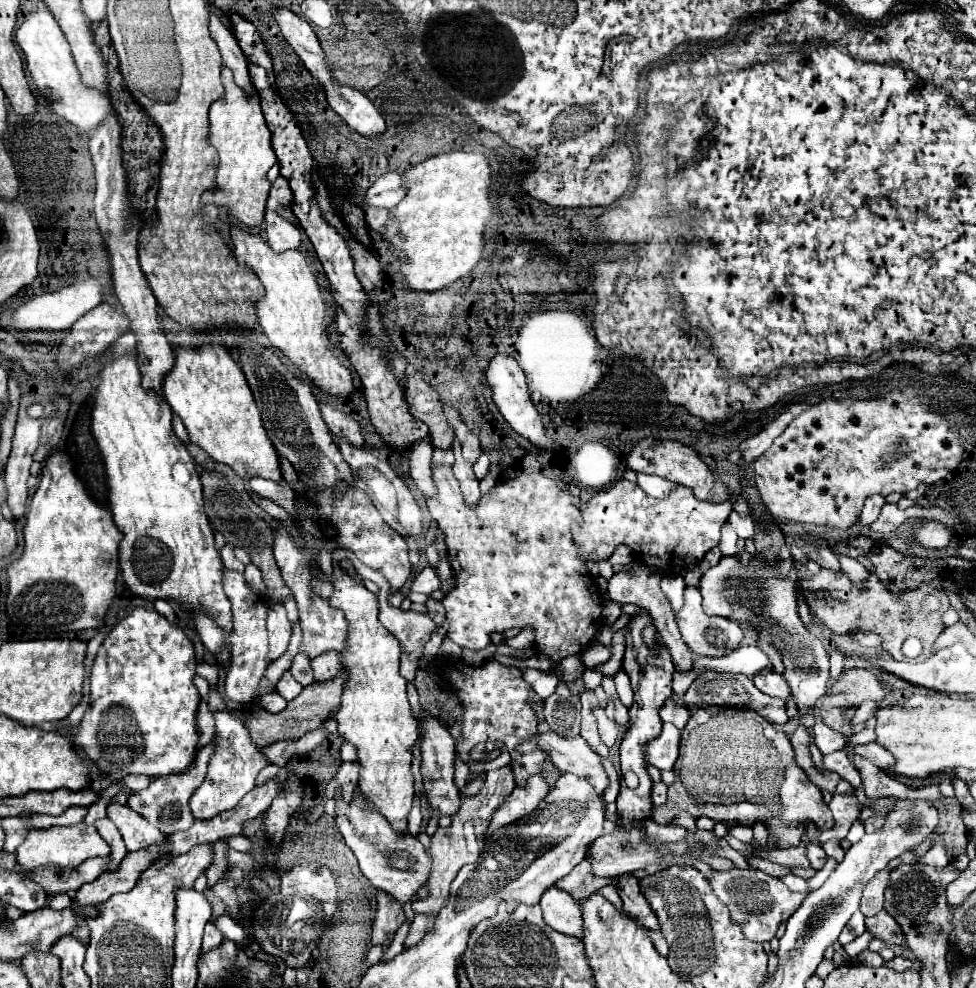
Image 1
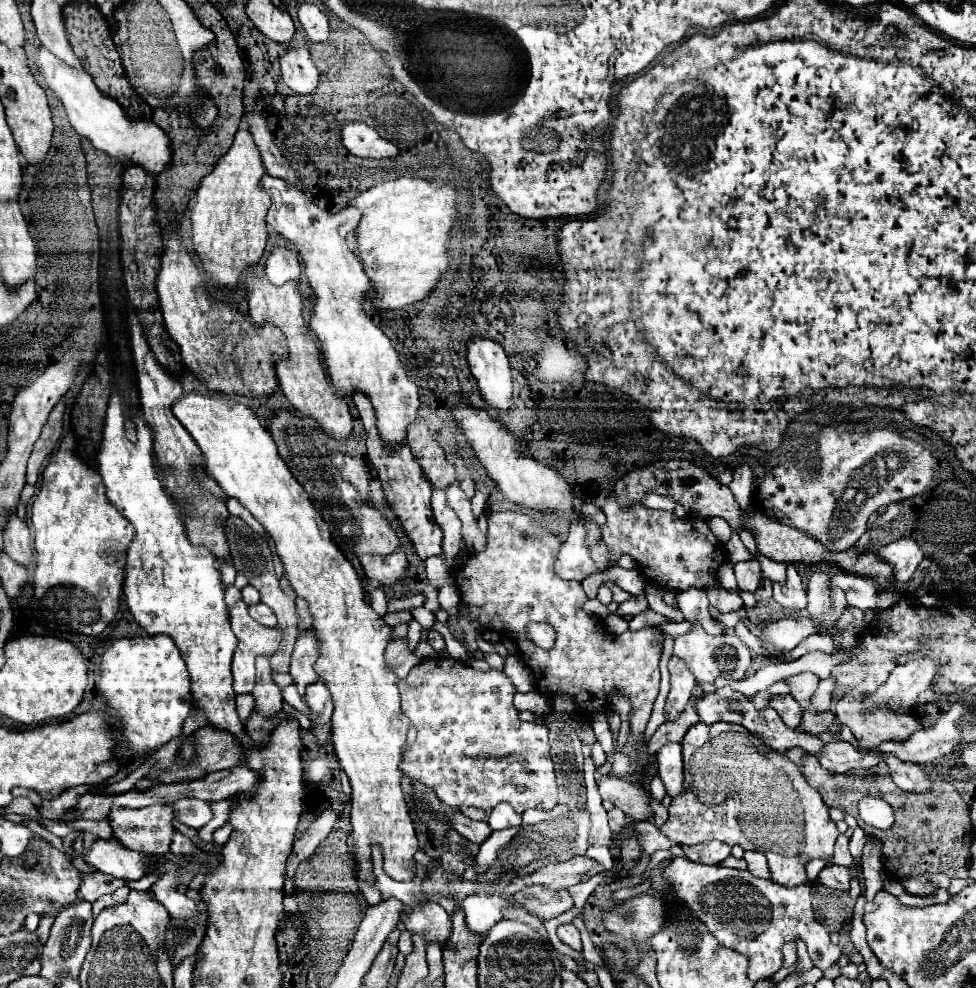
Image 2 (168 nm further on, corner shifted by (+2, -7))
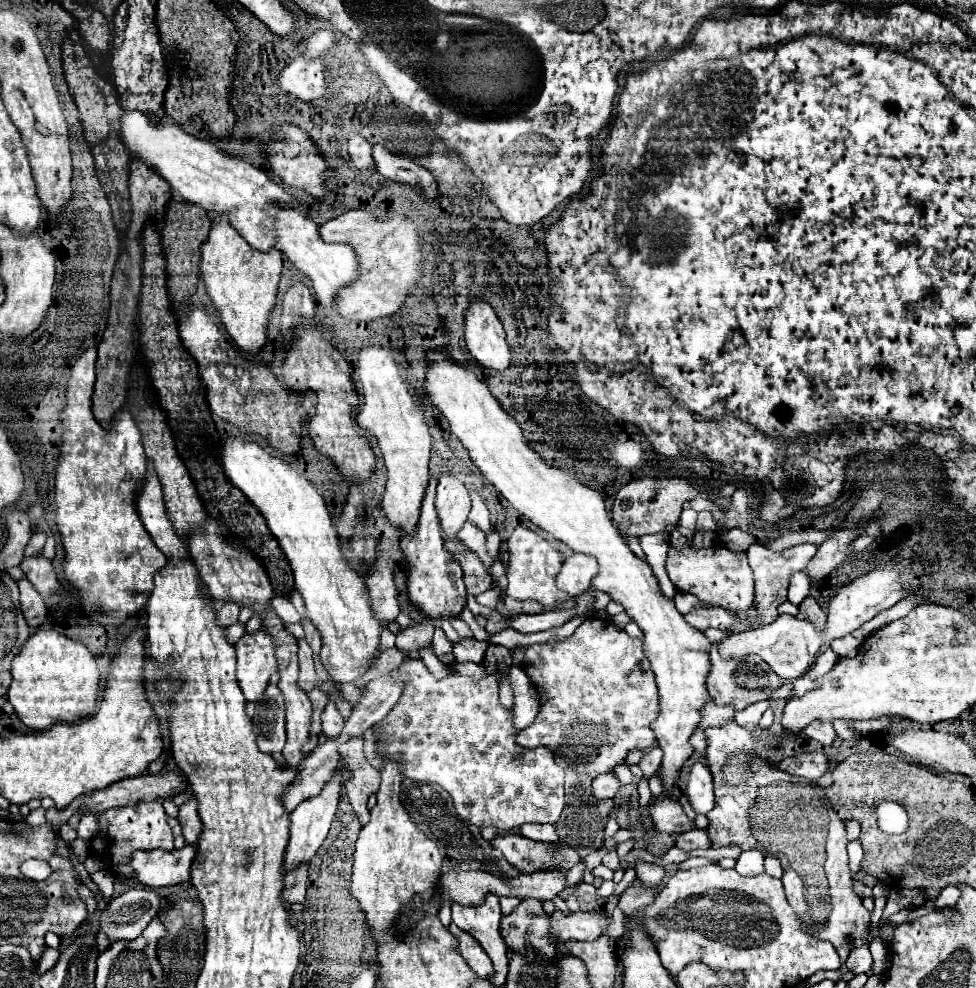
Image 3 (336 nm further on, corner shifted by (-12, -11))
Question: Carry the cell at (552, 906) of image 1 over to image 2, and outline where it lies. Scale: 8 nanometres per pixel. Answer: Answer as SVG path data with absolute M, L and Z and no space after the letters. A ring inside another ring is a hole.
M562 924L558 926L558 938L568 944L574 950L582 950L582 942L580 942L580 932L574 924Z

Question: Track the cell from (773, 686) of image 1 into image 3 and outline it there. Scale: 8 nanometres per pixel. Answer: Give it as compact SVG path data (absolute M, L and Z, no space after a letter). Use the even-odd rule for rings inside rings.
M814 720L810 726L806 726L806 730L804 730L804 734L808 736L808 738L812 738L812 740L818 740L820 744L824 744L824 746L830 746L838 736L836 736L836 730L834 730L834 726L830 724L830 722L822 722L822 720Z

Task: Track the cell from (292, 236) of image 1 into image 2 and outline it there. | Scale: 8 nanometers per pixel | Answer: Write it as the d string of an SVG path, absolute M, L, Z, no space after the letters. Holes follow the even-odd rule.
M280 244L274 246L272 254L266 260L266 276L276 286L286 284L288 280L298 280L300 278L298 256L286 246L280 246Z

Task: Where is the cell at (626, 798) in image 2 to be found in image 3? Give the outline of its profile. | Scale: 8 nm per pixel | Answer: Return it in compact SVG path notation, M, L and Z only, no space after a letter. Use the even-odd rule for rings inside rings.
M656 798L650 804L650 812L652 812L654 828L658 832L680 834L694 828L694 820L690 820L682 810L682 806L672 798Z

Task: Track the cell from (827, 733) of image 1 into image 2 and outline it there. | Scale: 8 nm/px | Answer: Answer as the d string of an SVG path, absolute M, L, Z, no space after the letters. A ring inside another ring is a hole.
M804 710L802 712L802 722L800 728L808 734L822 734L822 732L832 732L838 734L838 726L834 726L834 712L832 710Z

